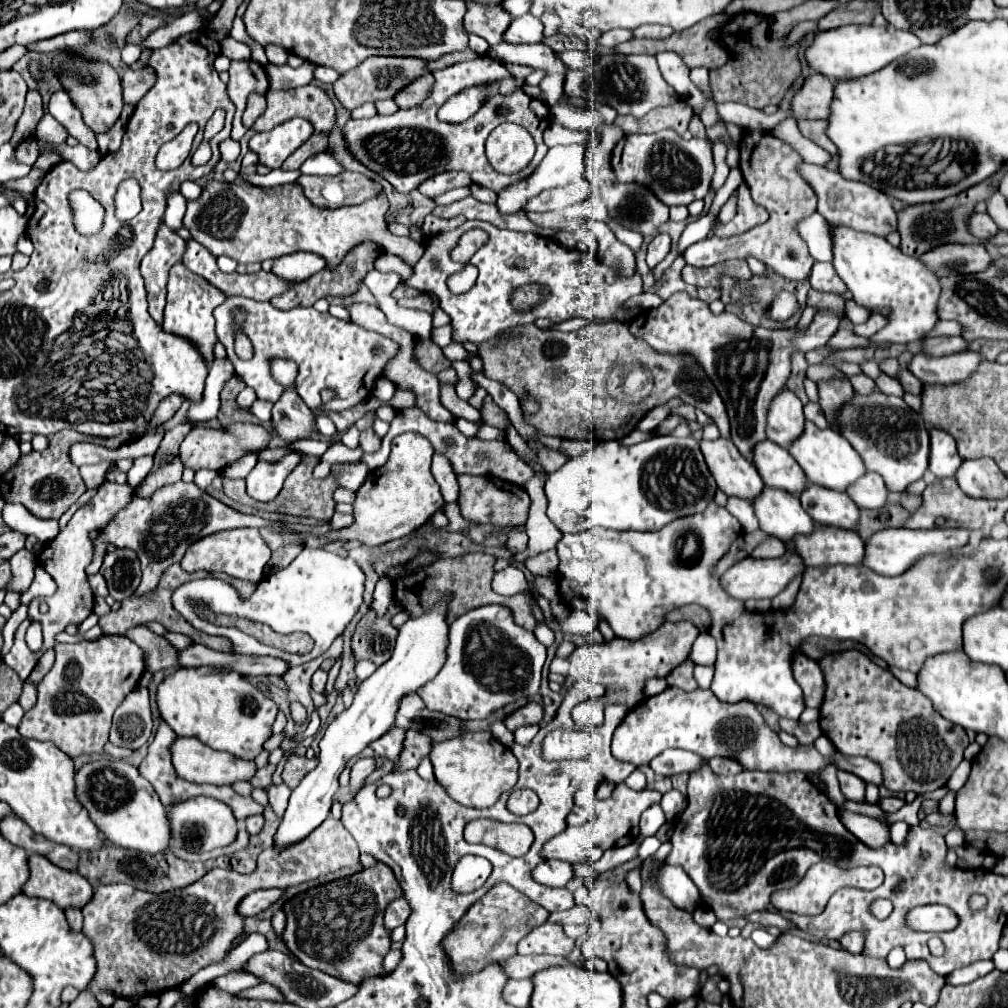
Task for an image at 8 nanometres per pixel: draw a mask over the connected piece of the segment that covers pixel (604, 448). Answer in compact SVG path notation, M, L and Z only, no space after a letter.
M653 437L637 445L621 445L619 441L603 441L591 451L569 459L559 471L545 481L547 517L563 533L581 533L591 527L605 527L617 531L657 531L673 519L705 511L717 491L715 479L709 473L699 443L693 437Z

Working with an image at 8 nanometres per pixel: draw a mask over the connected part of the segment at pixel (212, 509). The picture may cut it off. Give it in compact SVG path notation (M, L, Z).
M179 481L173 485L165 485L157 489L151 497L139 497L137 493L133 493L131 501L121 511L117 511L115 517L99 531L97 539L93 541L93 561L85 571L87 575L93 575L99 571L107 545L133 549L141 561L141 571L143 571L143 579L135 595L145 595L157 587L161 573L169 565L181 561L189 545L193 545L205 535L225 531L225 529L239 529L239 527L275 527L277 529L279 525L265 521L257 515L245 515L227 507L225 503L201 491L195 483Z

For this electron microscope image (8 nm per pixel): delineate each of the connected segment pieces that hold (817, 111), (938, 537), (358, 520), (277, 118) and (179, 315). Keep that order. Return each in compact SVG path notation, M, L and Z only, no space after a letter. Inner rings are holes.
M811 73L803 87L795 91L791 111L795 119L827 119L833 99L833 83L819 73Z
M905 527L881 529L881 531L875 531L865 543L865 555L861 563L879 575L901 575L903 571L907 571L907 567L911 567L911 563L915 563L915 559L919 559L919 555L963 547L969 541L969 533L971 533L969 529L961 529L961 527L929 529L929 531L905 529Z
M417 433L397 435L391 443L389 461L383 467L371 471L367 483L363 483L363 487L357 491L357 499L353 503L355 523L347 529L333 531L327 539L333 541L357 539L363 545L377 547L387 541L401 539L419 529L445 503L439 485L431 475L433 453L435 453L433 445L427 439L423 439L423 435Z
M315 85L297 87L297 91L269 91L265 95L265 99L267 99L267 109L253 123L253 131L269 131L275 125L281 125L281 123L285 123L285 121L289 121L293 117L307 119L315 127L315 133L321 133L321 131L329 133L333 129L335 107L333 107L331 99L325 95L325 91L319 89L319 87L315 87Z
M181 263L173 265L169 271L169 281L167 281L167 305L163 313L163 329L177 333L177 335L187 335L189 339L195 339L199 351L203 351L207 363L213 361L213 345L217 343L215 335L215 319L213 319L213 309L225 301L225 295L207 283L203 277L187 271Z

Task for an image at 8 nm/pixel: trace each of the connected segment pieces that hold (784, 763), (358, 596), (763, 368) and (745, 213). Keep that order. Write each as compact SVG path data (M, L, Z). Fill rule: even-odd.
M667 687L659 695L653 695L653 697L645 699L641 705L637 705L635 709L631 709L627 713L623 723L613 733L611 751L613 751L615 759L633 763L635 767L649 765L653 757L657 757L659 753L663 753L665 749L671 749L671 747L697 753L703 759L731 757L731 759L737 759L745 769L761 769L761 771L805 771L805 773L813 773L813 771L825 769L827 765L835 765L837 769L843 769L843 771L849 771L853 775L859 775L867 783L881 785L883 779L881 779L881 771L879 771L877 763L871 763L869 759L861 759L861 757L847 757L847 755L843 755L839 751L833 753L831 757L823 757L823 755L819 755L819 751L813 745L797 745L795 749L785 747L779 741L777 733L771 731L761 719L763 719L761 713L757 711L757 707L751 701L723 703L723 701L715 699L715 695L711 695L709 689L697 689L697 691L687 693L687 691L677 689L677 687Z
M305 547L285 569L263 579L249 599L243 599L233 585L229 585L221 579L215 579L215 577L205 577L205 579L193 579L193 581L179 585L171 595L171 603L173 603L175 611L179 615L183 615L183 619L187 623L191 623L195 629L205 631L209 635L219 635L219 637L229 639L233 655L279 657L291 669L291 667L303 665L303 663L319 657L321 653L325 653L331 647L331 643L343 633L343 629L353 619L353 615L357 613L357 609L363 601L363 583L365 583L365 575L351 557L339 557L339 555L327 553L323 549ZM197 601L207 603L213 613L239 615L239 617L245 617L251 621L261 621L261 623L269 625L275 633L281 633L281 635L303 631L313 637L315 647L307 655L291 655L291 653L285 653L283 649L263 645L261 641L239 631L237 627L217 627L205 619L199 619L193 609L193 603L197 603Z
M685 291L673 293L661 307L657 309L647 309L641 315L637 315L633 321L629 321L629 329L635 337L647 341L655 351L659 353L689 353L693 355L705 369L707 377L715 383L727 413L729 413L729 421L731 421L731 439L735 443L735 447L745 455L751 457L751 447L765 437L765 417L767 417L767 407L771 403L771 399L785 387L785 381L791 373L791 361L789 355L793 351L811 351L817 349L821 345L825 345L833 333L839 329L841 319L839 315L831 315L829 311L825 313L817 313L811 321L811 325L803 331L799 331L797 327L789 327L789 329L765 329L765 327L757 327L751 325L747 321L741 321L739 317L731 315L731 313L721 313L721 315L713 315L709 311L709 305L701 299L689 297Z
M741 183L741 185L739 185L739 207L737 207L737 215L735 215L735 219L729 221L727 225L719 223L715 235L717 235L717 237L739 235L739 233L743 233L743 231L749 231L749 229L755 227L755 225L765 223L767 219L769 219L769 213L751 199L751 193L749 193L747 183Z

